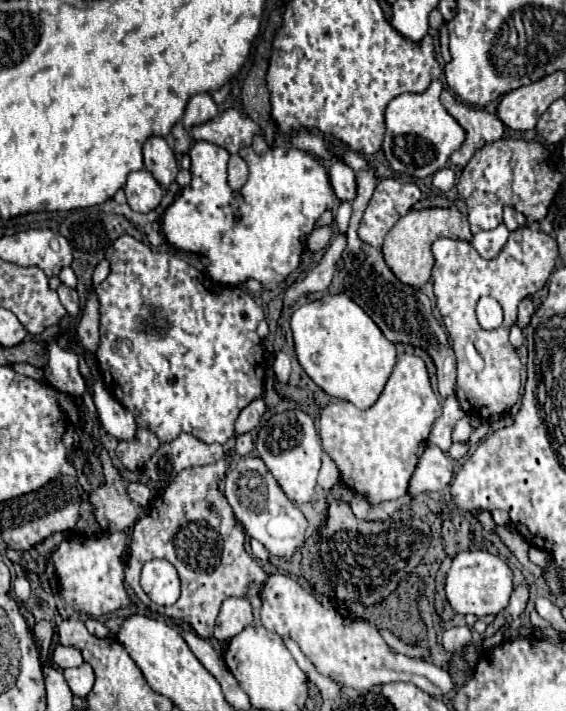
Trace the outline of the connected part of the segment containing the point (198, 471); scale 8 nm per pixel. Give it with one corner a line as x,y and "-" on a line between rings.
218,460
218,464
212,466
182,470
164,494
152,502
150,512
134,526
130,536
130,556
126,562
126,582
148,607
152,606
152,602
140,588
140,566
152,558
172,562
182,580
182,596
174,604
174,610
156,612
186,622
202,638
212,636
224,598
242,598
250,582
262,584
266,580
266,572
248,556
244,548
246,538
244,532
236,528
236,518
230,504
218,492
218,482
228,468
230,466
226,460

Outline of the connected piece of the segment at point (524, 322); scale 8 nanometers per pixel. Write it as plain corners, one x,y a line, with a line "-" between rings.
524,298
520,302
520,308
518,308
518,326
520,328
526,328
530,324
530,318
534,314
534,304
532,304
532,298

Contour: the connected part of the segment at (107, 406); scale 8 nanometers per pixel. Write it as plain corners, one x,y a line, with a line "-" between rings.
94,382
94,406
100,426
118,440
130,440
134,436
136,420
126,412
126,408
106,390
104,382

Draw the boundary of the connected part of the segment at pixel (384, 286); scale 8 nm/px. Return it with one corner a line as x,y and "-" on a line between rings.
372,168
356,172
358,180
358,192
352,200
352,220
348,228
348,246
342,252
342,258
338,260
338,272
342,280
342,290
376,322
376,326
382,330
382,334
392,344
412,344
416,348
428,350
434,366
436,366
436,378
438,378
438,392
442,398
454,394
454,380
456,380
456,360
454,352
448,344
446,330
438,324
438,320
432,316
432,306
428,296
414,290
412,286
404,286
392,270
386,266
384,260
380,260
378,252
368,252
370,248
364,246
364,242
358,238
358,224
364,216
364,210
372,198
372,192
376,188
376,176

